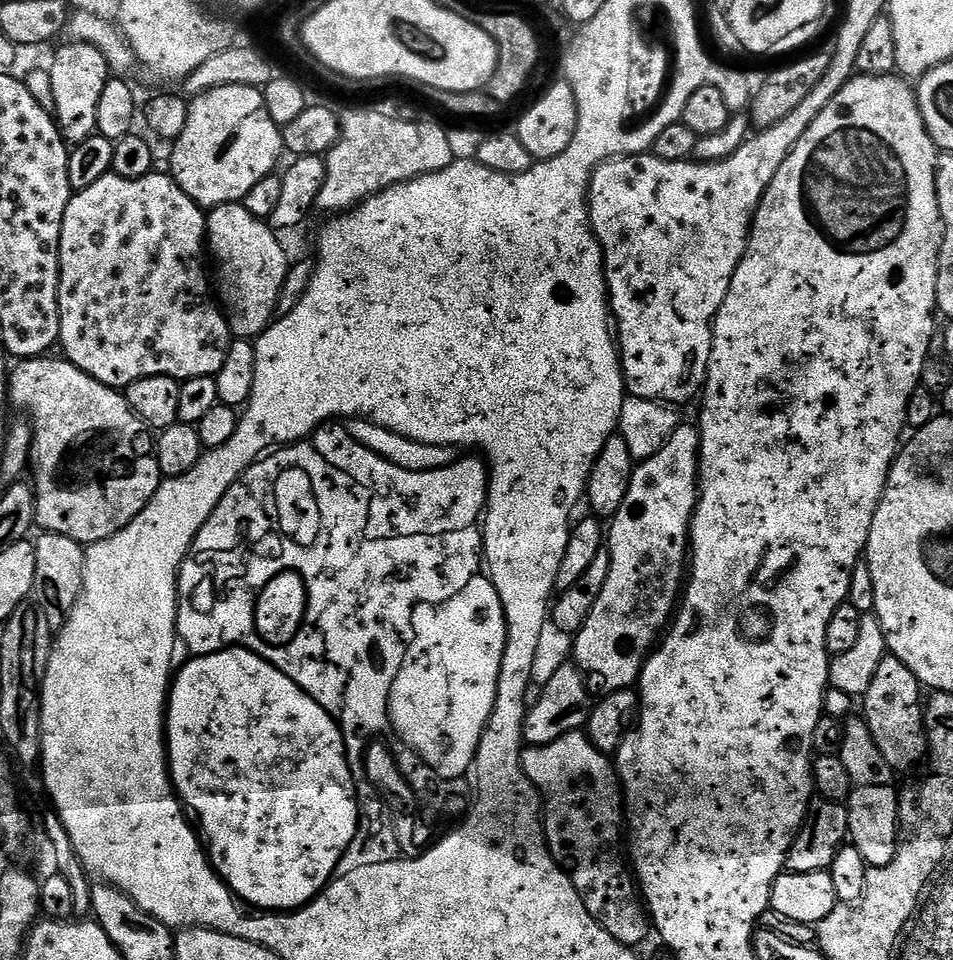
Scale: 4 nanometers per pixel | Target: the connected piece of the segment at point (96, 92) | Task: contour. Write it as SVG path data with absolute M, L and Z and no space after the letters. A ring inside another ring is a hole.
M64 42L52 64L47 65L50 83L54 85L54 119L69 145L81 144L96 132L98 98L110 78L107 61L93 45Z

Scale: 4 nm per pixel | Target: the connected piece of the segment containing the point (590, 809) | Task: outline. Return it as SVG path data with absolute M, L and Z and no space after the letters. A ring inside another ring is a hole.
M577 730L552 743L525 747L521 764L533 787L542 794L542 831L548 848L556 863L570 870L586 910L620 944L642 943L648 932L650 936L650 920L645 905L638 902L633 877L626 864L624 869L620 852L615 848L622 834L618 832L618 806L614 804L616 775L611 759Z

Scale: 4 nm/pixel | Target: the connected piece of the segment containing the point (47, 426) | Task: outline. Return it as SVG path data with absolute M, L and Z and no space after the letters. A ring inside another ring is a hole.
M52 358L21 359L17 363L20 365L17 368L15 365L8 377L8 399L13 409L21 408L24 411L21 413L27 414L32 422L30 476L32 472L33 478L31 477L31 479L34 481L36 489L36 524L39 527L42 526L41 529L44 532L66 534L66 538L74 538L79 544L87 546L94 542L102 542L102 538L110 538L115 532L122 530L130 522L134 522L134 518L138 518L138 514L142 514L142 510L150 502L150 498L154 498L162 479L154 451L154 436L146 425L132 413L130 406L124 401L123 395L117 389L108 388L102 382L90 378L90 374L78 370L78 366L74 366L66 358L59 358L60 360L48 359Z

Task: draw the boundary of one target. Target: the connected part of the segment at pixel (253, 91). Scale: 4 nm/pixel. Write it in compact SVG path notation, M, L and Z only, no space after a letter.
M214 86L207 88L204 92L197 92L191 97L188 104L188 113L186 114L186 124L182 126L180 137L171 145L172 148L172 169L170 175L176 184L181 188L194 203L200 205L205 210L217 208L219 204L239 204L246 198L246 194L250 194L253 186L258 186L258 182L262 182L262 178L273 175L277 171L276 163L279 162L280 156L285 155L284 138L282 135L281 125L274 122L274 118L270 118L270 110L266 110L266 102L264 101L264 93L254 86Z

